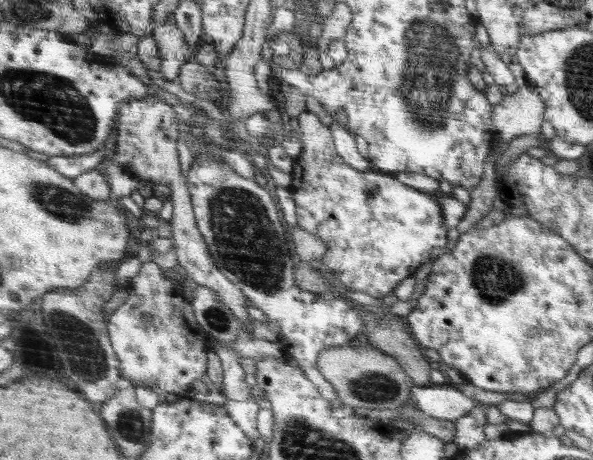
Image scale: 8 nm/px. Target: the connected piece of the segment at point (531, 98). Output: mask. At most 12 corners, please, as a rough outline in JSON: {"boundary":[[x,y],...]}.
{"boundary":[[532,85],[504,96],[492,115],[497,146],[540,133],[546,119]]}

